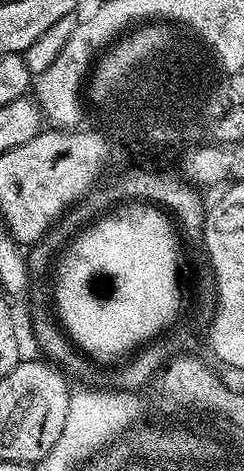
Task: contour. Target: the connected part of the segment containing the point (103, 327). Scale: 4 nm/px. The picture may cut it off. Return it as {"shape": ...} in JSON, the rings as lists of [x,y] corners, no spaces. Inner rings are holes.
{"shape":[[[142,201],[124,203],[116,208],[97,216],[95,220],[79,230],[76,236],[71,238],[68,244],[64,246],[54,265],[54,279],[56,275],[56,291],[54,287],[55,316],[58,318],[64,333],[67,334],[68,340],[74,344],[76,349],[83,351],[96,363],[98,361],[116,360],[116,362],[119,362],[121,359],[127,358],[145,343],[151,342],[153,338],[159,337],[165,330],[171,328],[182,313],[182,303],[180,307],[180,253],[182,254],[182,241],[178,236],[177,226],[171,216],[165,213],[160,206]]]}

